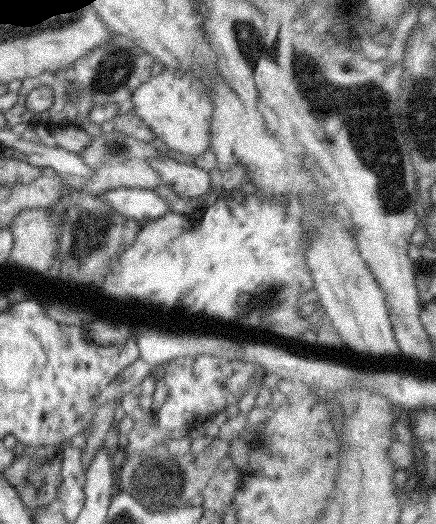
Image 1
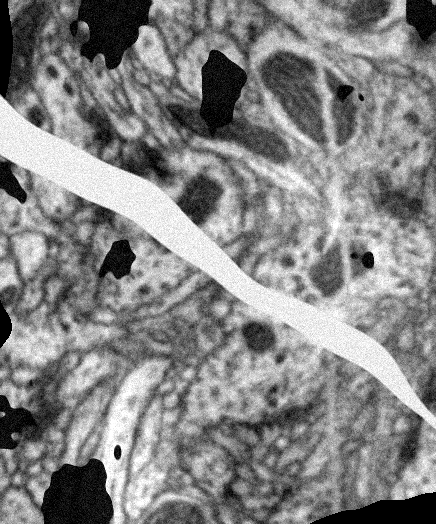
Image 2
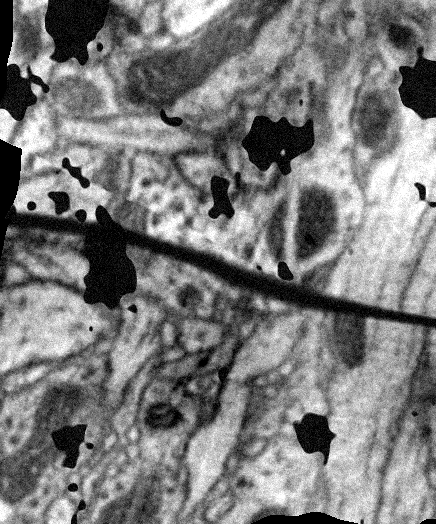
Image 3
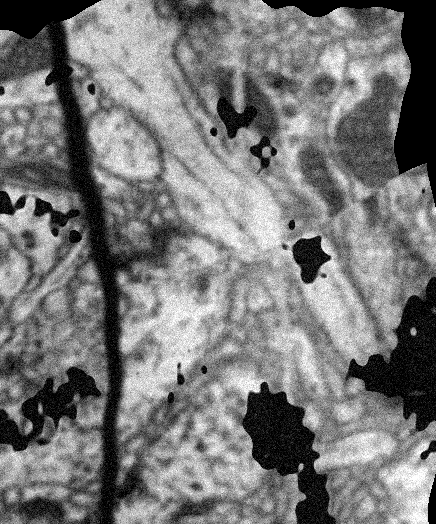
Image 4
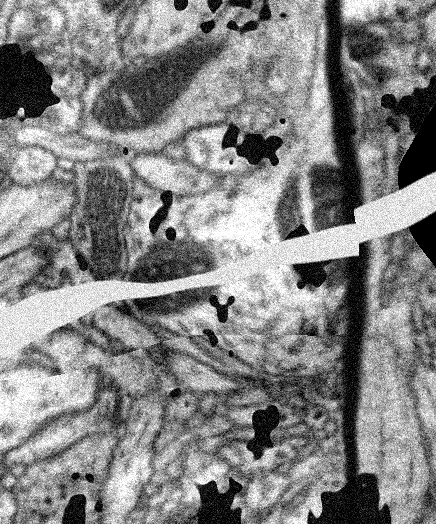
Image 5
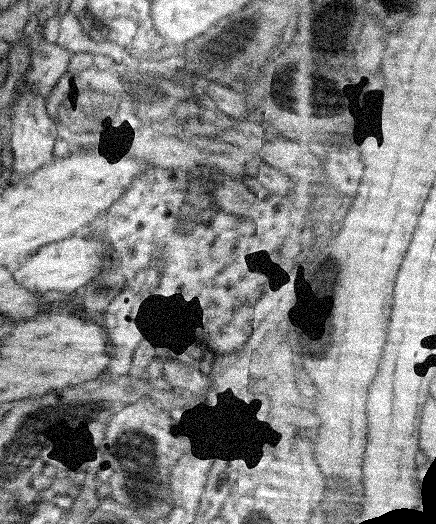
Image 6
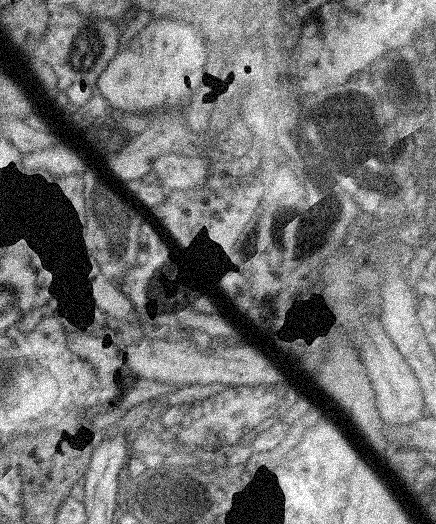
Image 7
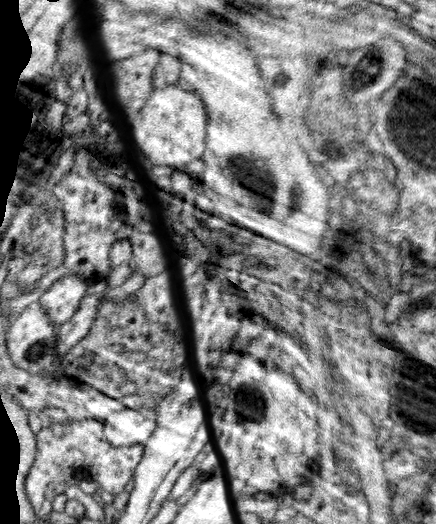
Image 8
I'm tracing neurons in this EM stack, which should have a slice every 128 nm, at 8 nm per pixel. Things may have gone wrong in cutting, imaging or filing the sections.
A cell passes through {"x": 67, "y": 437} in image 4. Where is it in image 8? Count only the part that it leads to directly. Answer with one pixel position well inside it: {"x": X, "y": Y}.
{"x": 68, "y": 452}

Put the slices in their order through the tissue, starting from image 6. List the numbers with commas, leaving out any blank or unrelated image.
6, 3, 5, 7, 1, 4, 8, 2

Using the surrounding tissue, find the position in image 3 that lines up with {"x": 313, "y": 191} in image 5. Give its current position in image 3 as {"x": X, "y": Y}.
{"x": 300, "y": 206}

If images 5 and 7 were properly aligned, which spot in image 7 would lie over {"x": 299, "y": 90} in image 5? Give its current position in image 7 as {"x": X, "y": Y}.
{"x": 270, "y": 123}

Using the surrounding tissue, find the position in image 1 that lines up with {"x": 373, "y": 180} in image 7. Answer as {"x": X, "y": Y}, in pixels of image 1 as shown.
{"x": 373, "y": 193}

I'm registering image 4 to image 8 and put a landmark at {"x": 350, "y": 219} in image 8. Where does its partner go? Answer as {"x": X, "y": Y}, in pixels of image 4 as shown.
{"x": 306, "y": 223}

